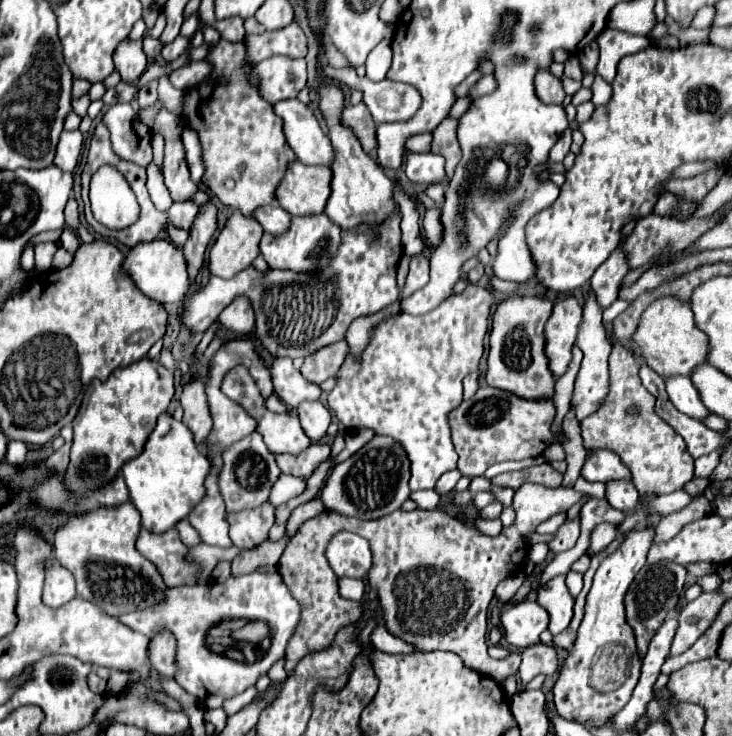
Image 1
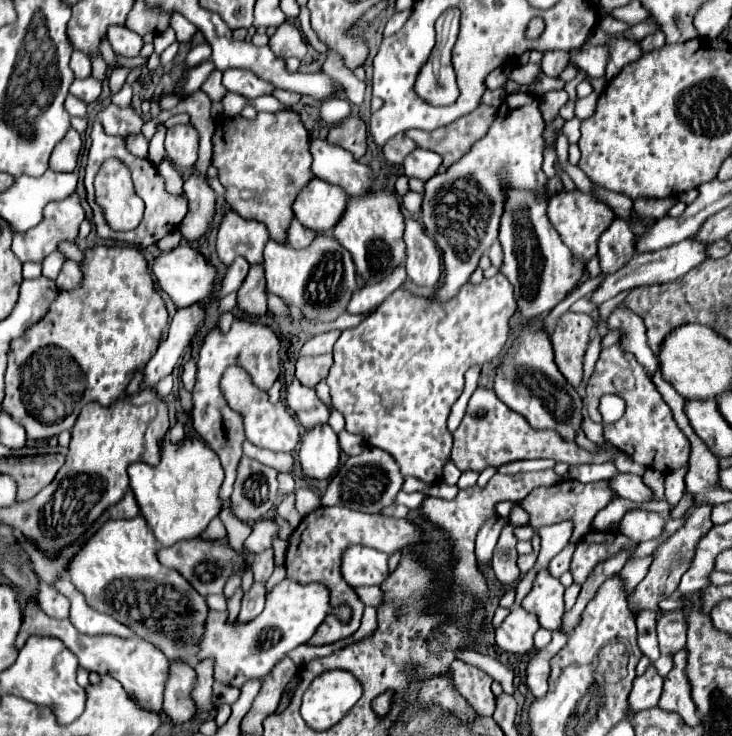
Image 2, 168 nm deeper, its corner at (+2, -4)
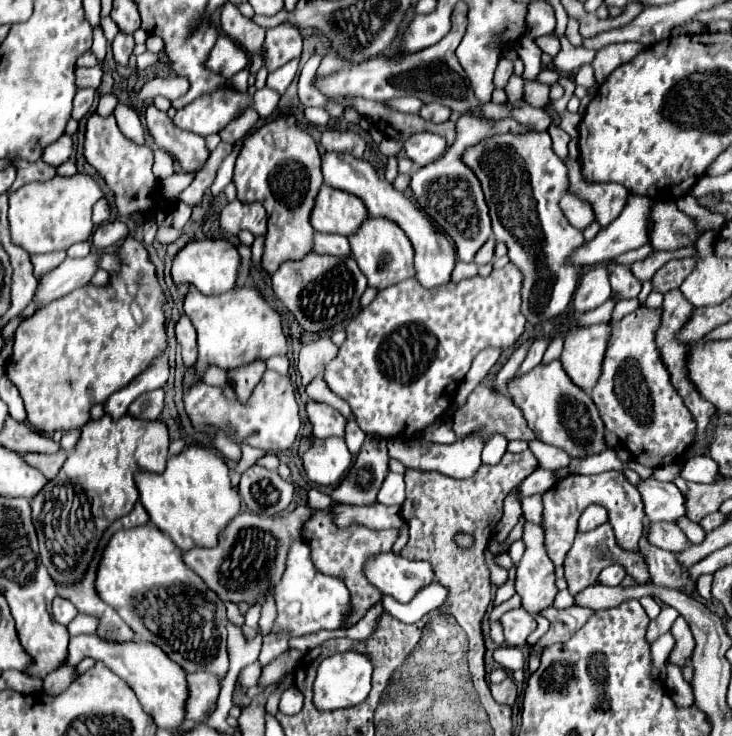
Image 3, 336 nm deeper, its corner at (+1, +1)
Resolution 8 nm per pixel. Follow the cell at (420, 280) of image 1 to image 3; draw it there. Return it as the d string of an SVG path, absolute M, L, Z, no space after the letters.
M325 152L321 156L321 168L323 168L325 184L359 196L363 200L363 204L367 206L371 216L391 218L407 234L407 238L411 240L413 250L415 250L415 278L425 288L435 288L435 286L449 282L451 270L457 262L455 260L455 248L451 246L449 238L447 238L447 244L441 244L439 242L439 230L437 230L437 226L433 226L429 216L419 206L415 206L415 202L409 200L403 192L395 190L393 184L379 178L379 174L371 166L371 162L367 162L363 158L353 158L347 152Z

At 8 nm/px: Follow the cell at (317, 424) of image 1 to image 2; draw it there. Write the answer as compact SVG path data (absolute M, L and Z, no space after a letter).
M322 425L304 433L298 461L302 465L304 477L310 479L326 481L336 473L340 463L340 445L338 435L330 425Z

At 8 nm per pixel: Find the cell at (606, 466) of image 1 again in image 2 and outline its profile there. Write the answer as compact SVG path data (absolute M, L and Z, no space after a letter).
M618 475L610 479L610 487L624 499L636 501L636 503L648 503L652 501L652 489L642 481L638 475Z

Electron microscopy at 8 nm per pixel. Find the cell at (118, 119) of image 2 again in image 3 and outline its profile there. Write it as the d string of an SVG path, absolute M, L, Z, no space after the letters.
M103 94L101 100L99 100L97 112L99 112L101 116L111 116L113 110L115 110L115 106L117 106L117 96L115 96L115 94Z

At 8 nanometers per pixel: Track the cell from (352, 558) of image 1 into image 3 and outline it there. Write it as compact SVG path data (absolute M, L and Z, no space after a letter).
M381 552L371 556L363 564L365 578L381 590L401 602L413 598L413 594L433 582L433 572L427 562L411 562L393 552Z

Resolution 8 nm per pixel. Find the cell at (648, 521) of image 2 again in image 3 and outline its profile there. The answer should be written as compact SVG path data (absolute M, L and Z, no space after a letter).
M647 522L647 540L663 550L669 552L683 552L689 546L687 536L681 532L681 528L673 522Z

